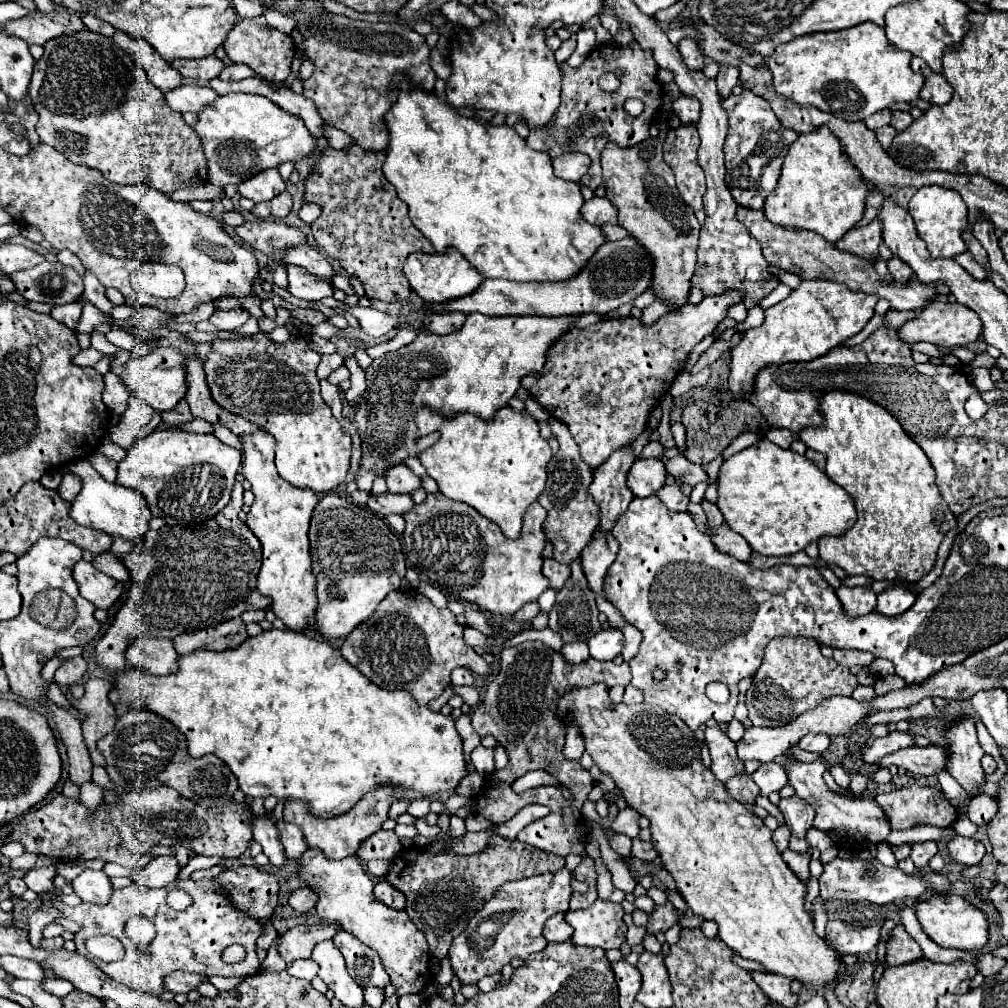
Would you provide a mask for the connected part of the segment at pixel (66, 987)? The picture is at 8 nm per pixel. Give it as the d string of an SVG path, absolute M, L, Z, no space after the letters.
M44 980L44 988L48 988L48 992L60 998L68 996L74 990L74 986L68 980Z

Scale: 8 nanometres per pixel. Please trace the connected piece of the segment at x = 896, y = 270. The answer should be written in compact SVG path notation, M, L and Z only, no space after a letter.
M892 256L886 264L888 264L888 272L892 274L892 278L896 282L908 282L908 280L912 280L912 268L908 264L904 264L898 256Z

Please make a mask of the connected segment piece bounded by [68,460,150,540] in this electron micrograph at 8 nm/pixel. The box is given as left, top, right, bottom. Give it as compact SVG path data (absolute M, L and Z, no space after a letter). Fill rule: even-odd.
M88 460L72 462L72 464L68 464L68 470L82 478L82 490L74 498L72 508L70 508L70 516L78 524L90 526L90 528L96 528L96 530L104 530L106 534L122 536L122 538L128 538L128 540L138 540L146 534L148 520L150 520L150 510L148 510L146 500L136 490L120 486L120 484L106 482L94 470L94 466Z

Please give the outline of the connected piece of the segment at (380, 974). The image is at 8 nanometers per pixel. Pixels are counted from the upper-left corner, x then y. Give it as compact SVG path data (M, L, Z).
M340 930L332 940L336 948L342 952L346 968L360 988L376 986L384 990L390 984L390 978L380 962L380 956L374 950L360 944L350 932L344 930Z

